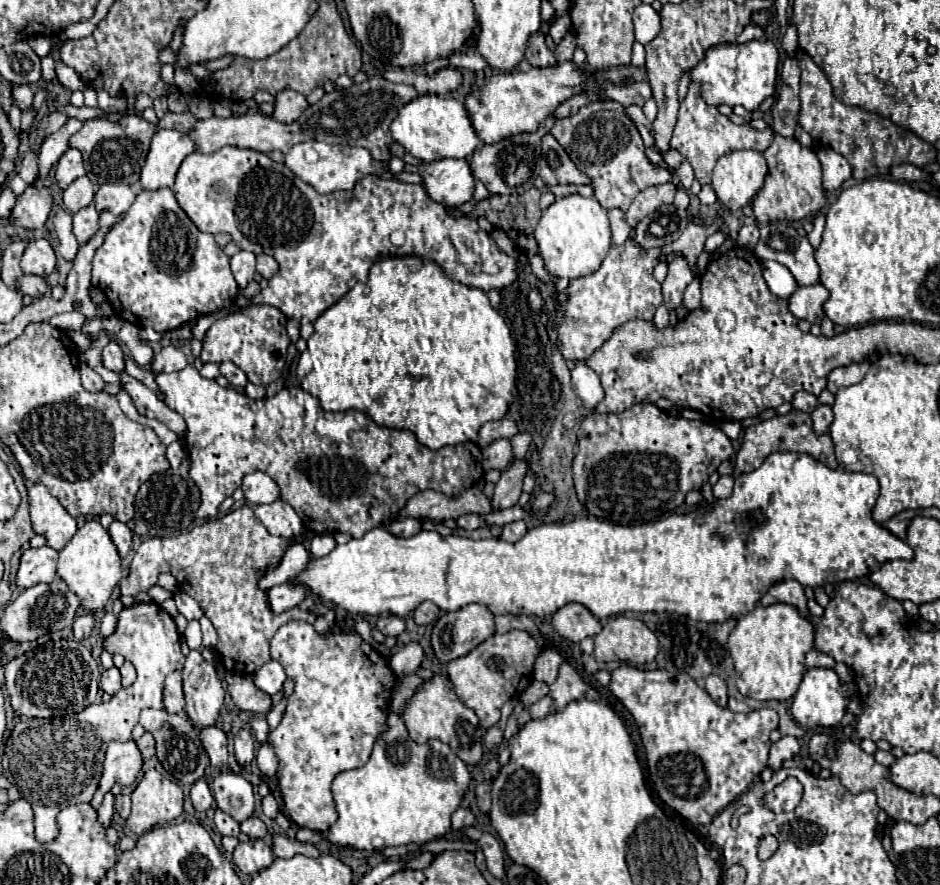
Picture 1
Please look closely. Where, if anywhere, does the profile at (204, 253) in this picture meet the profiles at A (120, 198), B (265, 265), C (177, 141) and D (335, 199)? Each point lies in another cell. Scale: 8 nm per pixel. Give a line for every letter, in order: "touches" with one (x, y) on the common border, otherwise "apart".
A: touches (130, 205)
B: apart
C: touches (156, 189)
D: touches (188, 216)

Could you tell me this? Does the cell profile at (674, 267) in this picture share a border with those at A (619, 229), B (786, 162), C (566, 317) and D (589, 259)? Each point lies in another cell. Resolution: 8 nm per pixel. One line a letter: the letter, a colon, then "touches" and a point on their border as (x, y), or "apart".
A: apart
B: apart
C: touches (661, 293)
D: apart

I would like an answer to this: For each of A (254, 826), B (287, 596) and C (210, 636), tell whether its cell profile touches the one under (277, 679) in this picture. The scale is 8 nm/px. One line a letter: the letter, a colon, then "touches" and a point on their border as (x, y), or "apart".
A: apart
B: apart
C: apart

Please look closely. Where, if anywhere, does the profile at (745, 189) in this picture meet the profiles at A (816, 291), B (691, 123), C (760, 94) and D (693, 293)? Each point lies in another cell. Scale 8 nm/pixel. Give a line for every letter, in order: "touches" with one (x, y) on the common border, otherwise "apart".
A: apart
B: touches (727, 154)
C: apart
D: apart

